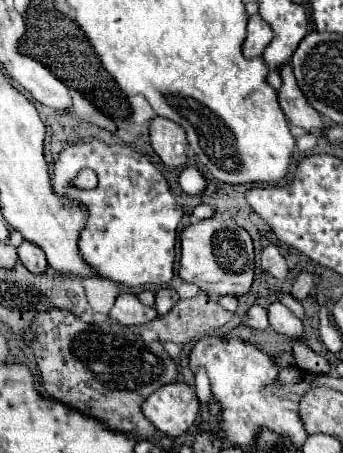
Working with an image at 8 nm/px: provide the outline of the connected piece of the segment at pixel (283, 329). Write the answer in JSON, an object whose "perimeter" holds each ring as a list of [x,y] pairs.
{"perimeter":[[[272,302],[268,306],[268,320],[270,320],[270,326],[280,332],[280,334],[286,334],[288,338],[300,338],[304,334],[304,328],[302,328],[302,322],[294,316],[294,312],[290,308],[286,308],[284,304],[280,302]]]}

